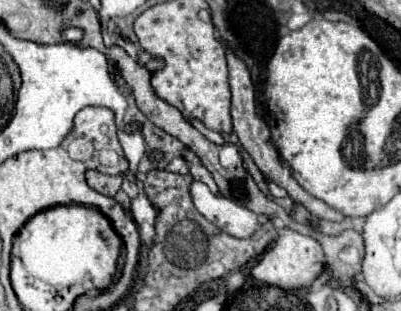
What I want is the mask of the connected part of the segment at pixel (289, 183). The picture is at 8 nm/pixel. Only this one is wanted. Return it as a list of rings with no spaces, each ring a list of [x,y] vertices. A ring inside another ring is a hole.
[[[227,50],[227,64],[229,64],[229,86],[231,86],[231,116],[233,116],[233,132],[237,134],[241,146],[251,154],[251,158],[255,160],[257,168],[269,176],[273,182],[277,182],[279,186],[283,186],[289,196],[293,200],[297,200],[299,204],[303,204],[311,216],[319,218],[319,220],[329,220],[329,222],[341,222],[345,220],[345,216],[337,210],[333,210],[331,206],[327,206],[325,202],[317,200],[315,196],[311,196],[309,192],[305,192],[297,182],[295,178],[291,176],[291,170],[287,164],[281,162],[281,156],[279,156],[279,150],[271,138],[271,132],[269,132],[269,126],[265,126],[265,122],[261,118],[257,118],[255,114],[255,88],[253,88],[253,82],[251,82],[251,76],[249,76],[249,70],[247,66],[243,64],[243,60],[239,60],[231,50]]]

